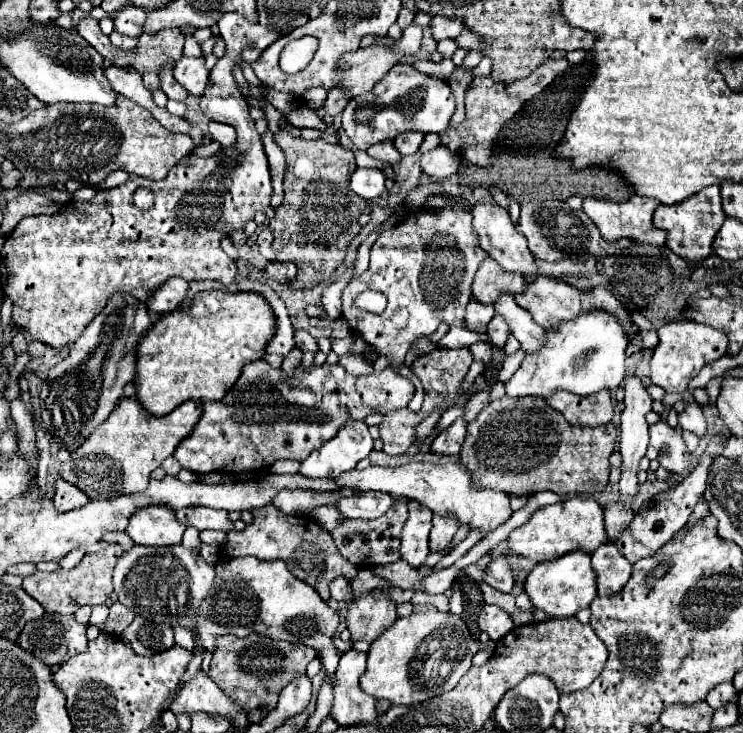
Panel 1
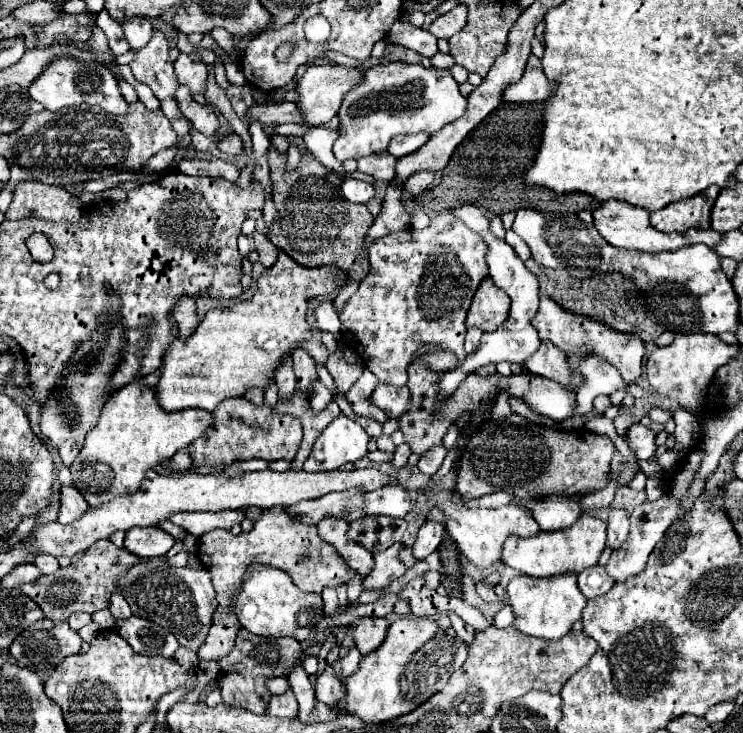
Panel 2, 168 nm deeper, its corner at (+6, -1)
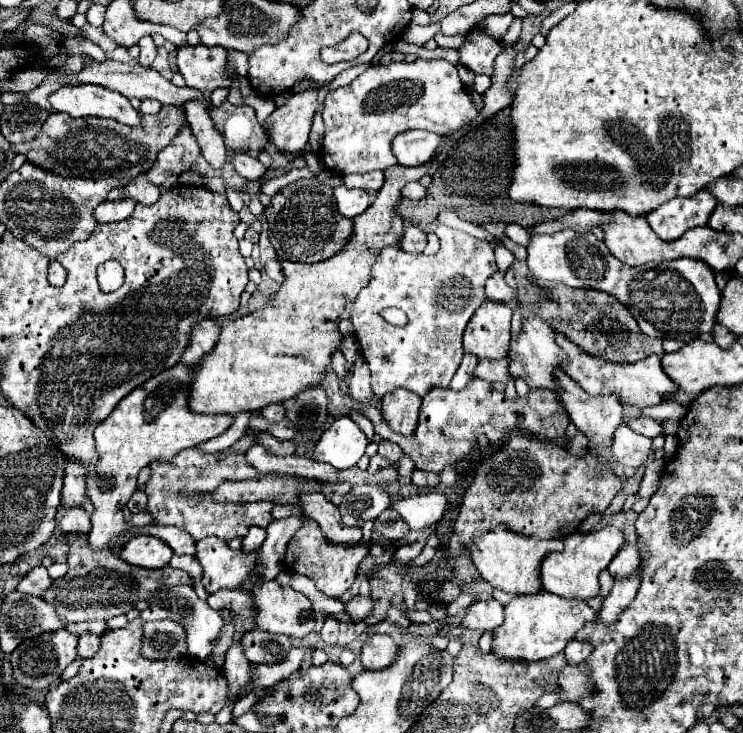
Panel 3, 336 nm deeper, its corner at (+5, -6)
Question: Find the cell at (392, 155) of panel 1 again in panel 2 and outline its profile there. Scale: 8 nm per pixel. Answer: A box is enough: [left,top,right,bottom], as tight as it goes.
[357,154,397,182]

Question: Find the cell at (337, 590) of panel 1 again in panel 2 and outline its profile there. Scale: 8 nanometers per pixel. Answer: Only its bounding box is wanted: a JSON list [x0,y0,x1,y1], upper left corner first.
[323,588,339,616]

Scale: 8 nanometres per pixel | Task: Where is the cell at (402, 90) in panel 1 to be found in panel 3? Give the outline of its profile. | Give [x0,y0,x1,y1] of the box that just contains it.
[320,59,478,175]

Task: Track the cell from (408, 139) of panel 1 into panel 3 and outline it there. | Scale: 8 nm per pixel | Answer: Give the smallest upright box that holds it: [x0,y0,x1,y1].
[392,131,442,167]

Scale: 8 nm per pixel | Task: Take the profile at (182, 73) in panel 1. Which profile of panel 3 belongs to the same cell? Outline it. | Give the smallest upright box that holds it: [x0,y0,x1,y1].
[178,45,232,99]

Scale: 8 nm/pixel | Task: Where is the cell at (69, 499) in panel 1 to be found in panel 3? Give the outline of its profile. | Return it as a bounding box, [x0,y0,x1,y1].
[58,507,90,533]

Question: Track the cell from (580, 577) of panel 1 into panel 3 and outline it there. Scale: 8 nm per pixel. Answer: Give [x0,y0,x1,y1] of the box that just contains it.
[492,591,596,661]

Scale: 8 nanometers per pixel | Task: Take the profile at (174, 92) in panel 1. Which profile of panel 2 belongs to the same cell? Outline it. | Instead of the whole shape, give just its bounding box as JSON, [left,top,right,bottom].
[175,86,221,136]

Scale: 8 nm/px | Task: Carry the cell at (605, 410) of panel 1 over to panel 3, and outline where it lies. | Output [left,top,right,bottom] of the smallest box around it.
[362,379,570,473]

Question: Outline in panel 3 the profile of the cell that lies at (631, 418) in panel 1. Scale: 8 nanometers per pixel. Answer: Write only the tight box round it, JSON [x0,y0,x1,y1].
[608,541,638,577]

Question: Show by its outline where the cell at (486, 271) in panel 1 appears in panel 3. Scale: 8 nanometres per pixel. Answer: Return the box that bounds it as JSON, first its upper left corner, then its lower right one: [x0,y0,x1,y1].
[464,301,512,359]

